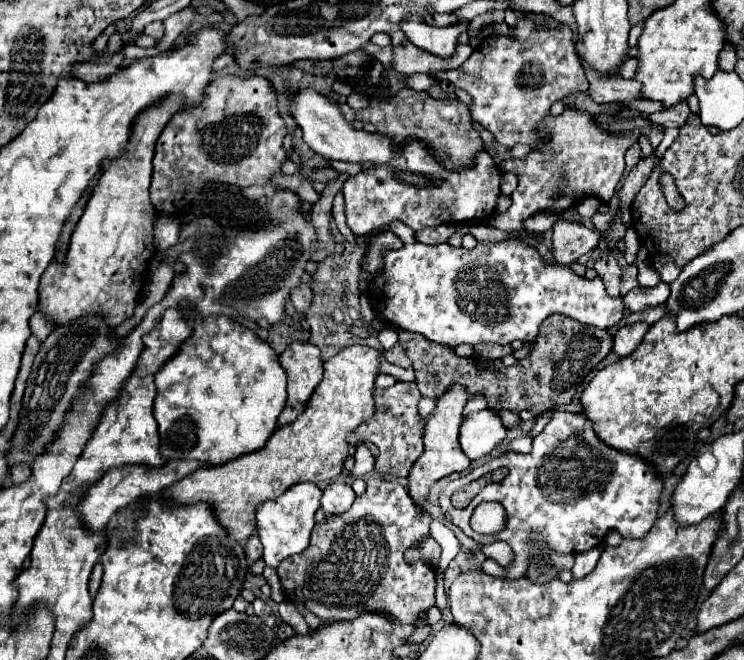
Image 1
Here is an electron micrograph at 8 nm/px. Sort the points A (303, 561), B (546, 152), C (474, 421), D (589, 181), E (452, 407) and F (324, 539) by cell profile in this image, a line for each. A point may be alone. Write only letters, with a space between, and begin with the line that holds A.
A F
B D
C
E

